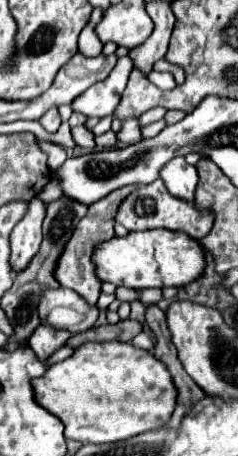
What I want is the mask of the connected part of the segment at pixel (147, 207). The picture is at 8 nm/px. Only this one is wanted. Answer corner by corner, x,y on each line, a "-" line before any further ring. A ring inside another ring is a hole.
155,179
155,183
149,185
139,185
131,195
127,195
127,199
123,199
123,203
117,209
115,219
127,231
145,231
145,229
163,227
163,229
187,233
191,239
203,239
213,227
213,217
209,211
197,211
193,203
169,195
161,179

